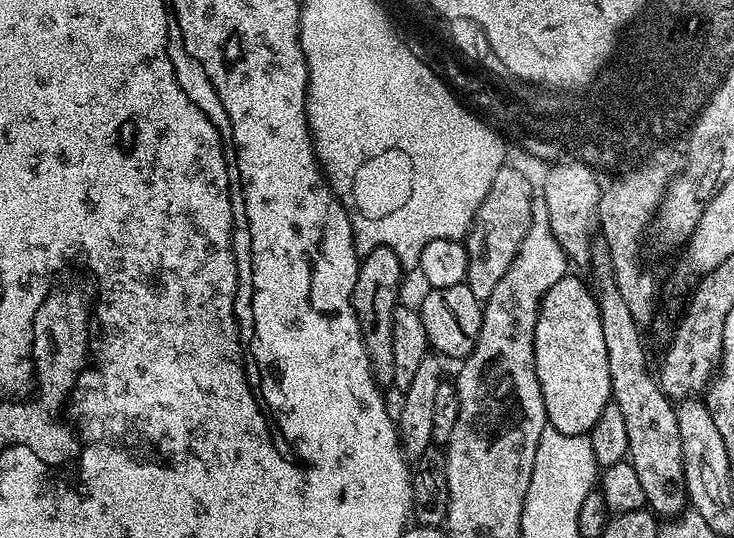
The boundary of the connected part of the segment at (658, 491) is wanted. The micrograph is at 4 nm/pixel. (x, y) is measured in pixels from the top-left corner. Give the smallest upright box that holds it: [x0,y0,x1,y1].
[590,242,690,518]

